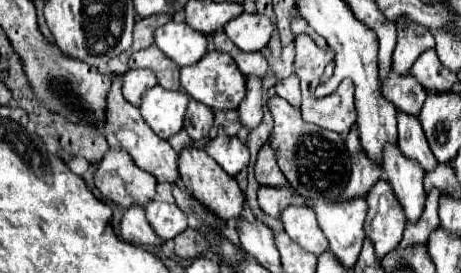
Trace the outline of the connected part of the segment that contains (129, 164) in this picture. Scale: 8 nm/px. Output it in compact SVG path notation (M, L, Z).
M108 149L96 165L94 173L96 189L120 207L132 207L134 203L146 205L156 195L156 179L142 171L126 151Z

